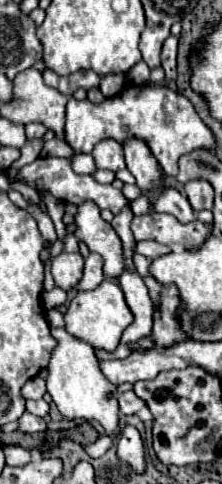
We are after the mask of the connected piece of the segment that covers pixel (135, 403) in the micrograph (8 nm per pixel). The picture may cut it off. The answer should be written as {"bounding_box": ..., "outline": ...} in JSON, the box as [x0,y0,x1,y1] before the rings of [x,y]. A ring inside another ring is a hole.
{"bounding_box":[118,391,144,415],"outline":[[[134,391],[120,393],[118,401],[120,401],[120,413],[122,415],[134,415],[136,411],[140,411],[144,407],[144,401],[140,397],[136,397]]]}

